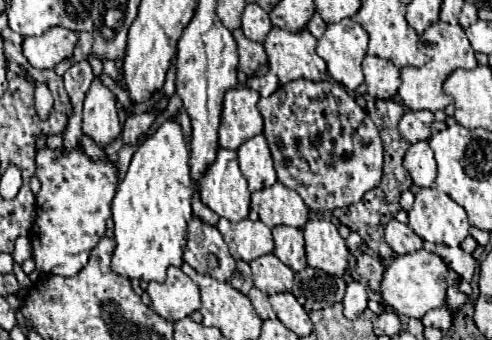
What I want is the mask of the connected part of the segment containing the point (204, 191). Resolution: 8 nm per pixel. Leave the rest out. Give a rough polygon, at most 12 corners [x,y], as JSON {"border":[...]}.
{"border":[[219,148],[199,178],[215,214],[249,216],[249,188],[237,154]]}

